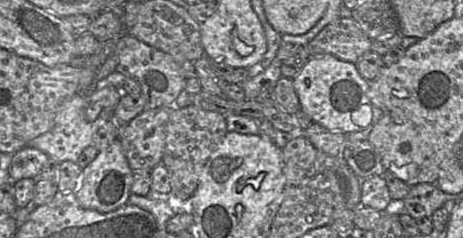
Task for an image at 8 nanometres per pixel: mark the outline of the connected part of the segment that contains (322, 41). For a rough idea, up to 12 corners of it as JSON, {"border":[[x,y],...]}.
{"border":[[338,18],[307,44],[355,64],[371,42],[354,19]]}

